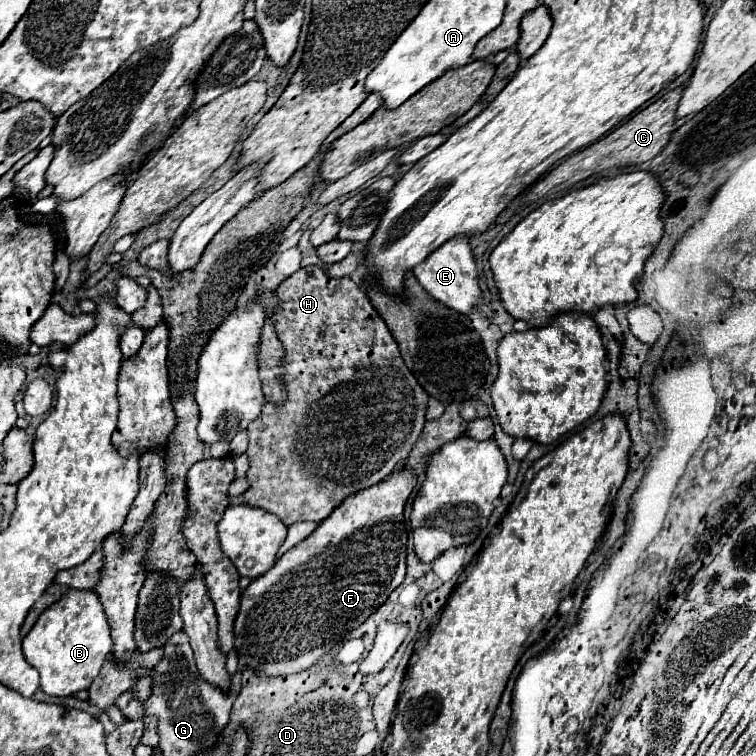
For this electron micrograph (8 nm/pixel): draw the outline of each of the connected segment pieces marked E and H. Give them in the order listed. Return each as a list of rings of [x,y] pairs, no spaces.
[[[458,237],[456,241],[444,243],[440,249],[436,249],[432,255],[428,255],[424,259],[424,263],[416,265],[414,275],[418,279],[418,283],[442,305],[446,305],[448,309],[462,313],[462,315],[470,315],[474,309],[478,309],[480,301],[482,301],[482,289],[478,283],[478,271],[476,271],[476,263],[468,245],[468,239]]]
[[[308,265],[308,267],[302,267],[300,271],[296,271],[294,275],[290,275],[288,279],[284,279],[280,283],[280,287],[276,289],[276,295],[282,301],[280,303],[282,309],[272,317],[274,317],[276,335],[278,335],[280,343],[284,345],[284,357],[282,357],[280,369],[284,371],[282,385],[286,389],[286,401],[282,401],[282,403],[266,401],[264,407],[262,407],[262,415],[256,421],[252,421],[252,425],[248,425],[248,429],[246,429],[248,437],[250,437],[250,443],[248,443],[248,449],[246,449],[246,455],[248,455],[248,461],[250,461],[246,479],[248,479],[250,487],[242,493],[242,497],[244,497],[246,505],[260,507],[264,511],[274,513],[276,517],[280,517],[280,521],[284,525],[292,525],[296,521],[320,523],[324,517],[328,517],[328,513],[332,513],[332,509],[344,497],[382,481],[384,477],[388,477],[396,469],[398,463],[402,463],[408,457],[414,441],[418,439],[418,435],[420,435],[420,431],[422,431],[422,427],[426,423],[424,415],[426,415],[428,395],[424,393],[424,389],[420,389],[418,381],[412,377],[412,373],[404,365],[396,341],[392,339],[392,335],[390,335],[388,327],[384,325],[382,317],[376,313],[376,309],[370,303],[366,291],[362,291],[350,277],[332,279],[332,277],[328,277],[324,273],[324,269],[320,265]]]

